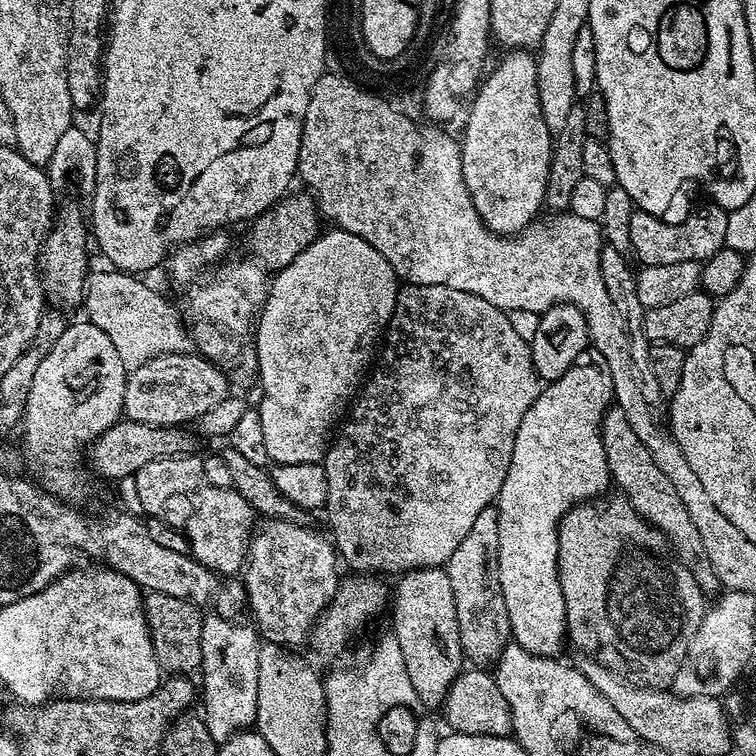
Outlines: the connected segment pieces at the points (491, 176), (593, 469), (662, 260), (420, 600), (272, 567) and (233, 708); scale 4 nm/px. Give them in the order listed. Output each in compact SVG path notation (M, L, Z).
M516 50L509 51L504 56L504 61L497 66L496 69L489 71L483 77L482 83L476 90L476 96L472 100L471 105L466 113L464 124L464 136L462 135L462 178L466 182L466 190L470 190L470 198L474 202L474 210L478 210L478 214L482 218L482 222L492 232L497 232L499 236L514 236L517 232L522 231L526 225L531 224L537 219L539 208L545 207L545 194L547 190L547 174L544 172L544 164L520 164L520 144L516 144Z
M589 347L588 351L578 354L574 366L570 366L562 378L547 381L541 387L514 438L510 470L506 470L506 482L502 482L498 497L498 582L502 582L502 598L506 598L506 614L510 614L512 640L535 656L559 657L566 645L568 623L558 570L558 530L562 518L572 507L603 497L609 491L610 477L600 427L604 413L613 407L613 390L606 358L602 358L596 348Z
M705 202L697 212L690 213L677 224L671 224L668 218L636 210L630 218L631 255L636 255L643 266L670 266L674 262L709 260L725 247L727 221L728 212L711 202Z
M443 567L413 568L405 571L397 580L400 581L396 588L394 584L394 591L390 596L390 632L396 637L398 650L402 650L406 674L410 674L417 701L428 708L439 709L450 686L460 677L466 664L460 645L454 589L450 587L450 578Z
M271 518L265 519L263 523L261 528L259 525L251 533L246 563L242 569L246 608L249 613L252 611L252 616L256 619L255 627L267 643L296 646L292 644L300 644L303 640L309 639L316 621L327 609L328 604L332 601L332 596L336 593L338 553L325 537L324 541L318 533L311 532L311 527L291 524L289 520Z
M215 614L205 615L204 621L202 622L202 658L200 659L200 666L198 669L198 677L200 676L198 684L202 689L202 700L204 696L204 712L202 711L202 719L206 726L206 730L210 730L210 738L217 742L230 739L235 732L251 729L256 723L256 715L258 714L258 654L260 653L261 641L258 639L258 632L255 627L249 626L249 628L247 628L244 624L236 623L240 622L226 616L218 616Z

